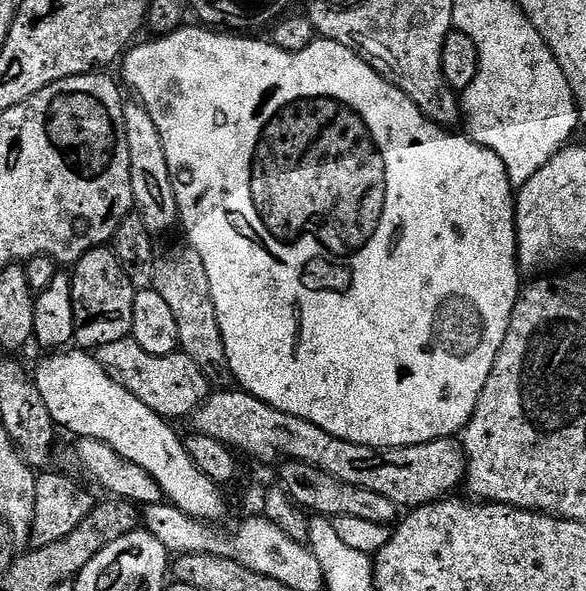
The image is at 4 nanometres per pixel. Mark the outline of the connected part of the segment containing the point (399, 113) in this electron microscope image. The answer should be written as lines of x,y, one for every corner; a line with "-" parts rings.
184,25
184,26
182,26
182,27
180,27
180,28
179,28
179,30
177,30
177,31
174,31
174,32
173,32
173,33
169,33
169,34
168,34
168,35
161,35
161,36
158,36
158,37
155,37
155,38
152,38
152,40
153,40
153,41
152,41
152,43
143,43
143,42
140,42
140,43
139,43
139,44
138,44
138,45
135,45
135,46
132,46
132,47
131,47
131,48
130,48
130,50
128,50
128,51
127,51
127,52
126,52
126,54
124,54
124,55
123,55
123,56
122,56
122,59
121,59
121,64
122,64
122,63
123,63
123,79
124,79
124,80
123,80
123,79
122,79
122,82
123,82
123,83
124,83
124,84
126,84
126,83
125,83
125,82
127,82
127,83
128,83
128,85
129,85
129,86
131,86
131,87
132,87
132,89
133,89
133,90
135,90
135,95
136,95
136,97
134,97
134,98
135,98
135,99
136,99
136,100
138,100
138,102
139,102
139,103
140,103
140,104
141,104
141,106
142,106
142,107
143,107
143,108
144,108
144,110
146,110
146,111
148,111
148,113
149,113
149,114
151,114
151,117
152,117
152,119
153,119
153,121
154,121
154,122
155,122
155,123
156,123
156,127
157,127
157,133
161,133
161,141
162,141
162,142
163,142
163,148
164,148
164,149
165,149
165,161
169,161
169,173
170,173
170,174
171,174
171,180
172,180
172,181
173,181
173,189
174,189
174,190
175,190
175,196
176,196
176,197
177,197
177,201
178,201
178,202
179,202
179,214
180,214
180,216
181,216
181,227
184,227
184,229
185,229
185,230
187,230
187,239
186,239
186,242
187,242
187,243
188,243
188,244
190,244
190,246
193,246
193,247
195,247
195,248
196,248
196,249
197,249
197,253
201,253
201,261
205,261
205,273
209,273
209,285
210,285
210,286
211,286
211,292
212,292
212,293
213,293
213,305
214,305
214,306
215,306
215,308
216,308
216,309
217,309
217,325
221,325
221,337
222,337
222,338
223,338
223,340
224,340
224,341
225,341
225,353
226,353
226,354
227,354
227,356
228,356
228,357
229,357
229,365
230,365
230,366
231,366
231,368
232,368
232,369
233,369
233,373
234,373
234,374
235,374
235,383
236,383
236,384
238,384
238,386
239,386
239,387
240,387
240,388
242,388
242,390
244,390
244,391
248,391
248,392
249,392
249,394
250,394
250,395
255,395
255,396
257,396
257,397
258,397
258,399
259,399
259,400
261,400
261,402
263,402
263,403
267,403
267,404
269,404
269,406
271,406
271,407
276,407
276,408
277,408
277,410
278,410
278,411
284,411
284,412
285,412
285,413
289,413
289,414
290,414
290,415
292,415
292,416
293,416
293,417
301,417
301,418
302,418
302,419
304,419
304,420
305,420
305,421
309,421
309,422
310,422
310,423
312,423
312,424
313,424
313,425
317,425
317,426
318,426
318,427
320,427
320,428
321,428
321,429
325,429
325,433
329,433
329,434
330,434
330,435
332,435
332,436
333,436
333,437
341,437
341,438
342,438
342,439
344,439
344,440
345,440
345,441
353,441
353,442
354,442
354,443
356,443
356,444
357,444
357,445
365,445
365,446
366,446
366,447
385,447
385,448
388,448
388,447
416,447
416,446
417,446
417,445
421,445
421,444
422,444
422,443
428,443
428,442
429,442
429,441
437,441
437,440
438,440
438,439
450,439
450,438
452,438
452,437
455,437
455,436
458,436
458,435
459,435
459,434
460,434
460,432
462,432
462,431
463,431
463,430
464,430
464,428
466,428
466,425
467,425
467,423
468,423
468,422
469,422
469,420
471,420
471,415
472,415
472,414
473,414
473,413
474,413
474,411
475,411
475,406
476,406
476,405
477,405
477,401
478,401
478,400
479,400
479,398
480,398
480,397
481,397
481,389
485,389
485,381
489,381
489,373
490,373
490,372
491,372
491,370
492,370
492,369
493,369
493,365
494,365
494,364
495,364
495,362
496,362
496,361
497,361
497,353
498,353
498,352
499,352
499,350
500,350
500,349
501,349
501,345
502,345
502,344
503,344
503,342
504,342
504,341
505,341
505,337
506,337
506,336
507,336
507,330
508,330
508,329
509,329
509,321
510,321
510,320
511,320
511,314
512,314
512,313
513,313
513,309
514,309
514,308
515,308
515,302
517,302
517,301
518,301
518,299
519,299
519,292
520,292
520,290
521,290
521,282
520,282
520,283
519,283
519,279
520,279
520,280
521,280
521,272
520,272
520,269
519,269
519,238
518,238
518,237
517,237
517,233
516,233
516,232
515,232
515,205
516,205
516,202
517,202
517,195
516,195
516,192
515,192
515,191
514,191
514,190
513,190
513,188
512,188
512,186
511,186
511,178
510,178
510,177
509,177
509,173
508,173
508,172
507,172
507,170
506,170
506,169
505,169
505,165
504,165
504,164
503,164
503,162
502,162
502,161
501,161
501,157
497,157
497,153
493,153
493,152
492,152
492,151
490,151
490,149
489,149
489,148
487,148
487,147
483,147
483,146
482,146
482,145
481,145
481,144
480,144
480,143
474,143
474,141
473,141
473,140
472,140
472,139
471,139
471,138
470,138
470,137
468,137
468,136
467,136
467,135
466,135
466,134
463,134
463,135
450,135
450,133
449,133
449,132
447,132
447,130
448,130
448,128
447,128
447,127
446,127
446,126
443,126
443,125
440,125
440,124
438,124
438,123
436,123
436,122
435,122
435,120
433,120
433,119
428,119
428,118
427,118
427,116
426,116
426,115
424,115
424,113
423,113
423,110
422,110
422,109
421,109
421,108
420,108
420,107
419,107
419,106
417,106
417,105
416,105
416,104
415,104
415,102
413,102
413,101
412,101
412,99
410,99
410,98
409,98
409,97
405,97
405,93
401,93
401,89
397,89
397,88
396,88
396,87
395,87
395,86
393,86
393,84
391,84
391,83
390,83
390,81
389,81
389,80
388,80
388,79
382,79
382,78
381,78
381,76
379,76
379,75
378,75
378,73
376,73
376,72
375,72
375,70
373,70
373,68
372,68
372,67
370,67
370,66
369,66
369,65
368,65
368,63
367,63
367,62
366,62
366,61
365,61
365,60
364,60
364,59
363,59
363,58
362,58
362,57
361,57
361,56
360,56
360,55
358,55
358,54
357,54
357,53
356,53
356,52
355,52
355,51
351,51
351,50
349,50
349,49
348,49
348,47
346,47
346,46
345,46
345,45
341,45
341,44
340,44
340,43
338,43
338,42
337,42
337,41
329,41
329,40
328,40
328,39
324,39
324,38
322,38
322,37
319,37
319,38
316,38
316,40
315,40
315,42
314,42
314,43
311,43
311,44
310,44
310,45
308,45
308,46
307,46
307,47
306,47
306,48
305,48
305,49
301,49
301,50
300,50
300,51
286,51
286,50
285,50
285,49
281,49
281,48
280,48
280,47
276,47
276,46
275,46
275,44
274,44
274,43
272,43
272,42
270,42
270,41
268,41
268,40
267,40
267,39
266,39
266,38
263,38
263,39
264,39
264,40
263,40
263,39
247,39
247,38
251,38
251,37
244,37
244,36
243,36
243,35
242,35
242,34
239,34
239,33
220,33
220,32
219,32
219,31
218,31
218,30
215,30
215,29
208,29
208,28
207,28
207,27
206,27
206,26
203,26
203,25
198,25
198,26
199,26
199,27
191,27
191,26
192,26
192,25

